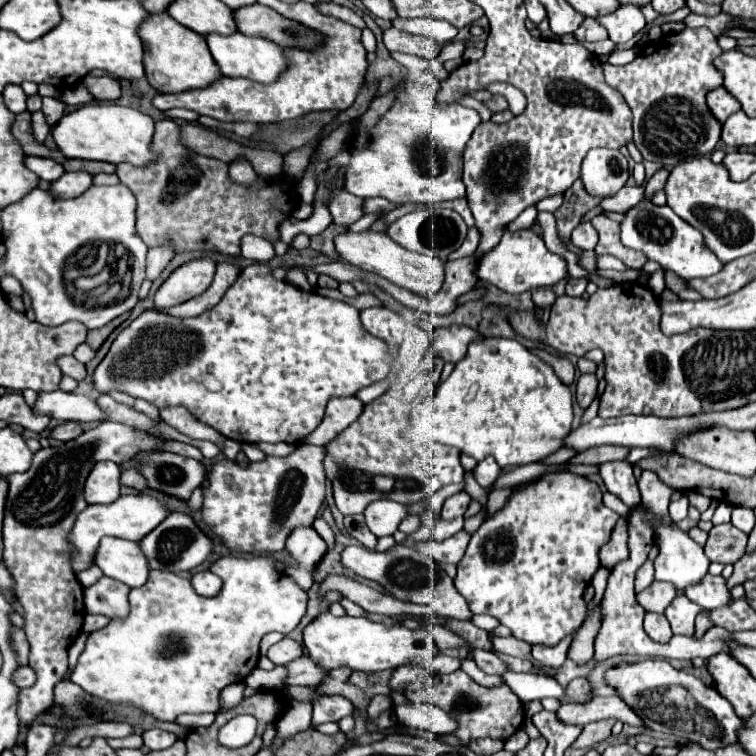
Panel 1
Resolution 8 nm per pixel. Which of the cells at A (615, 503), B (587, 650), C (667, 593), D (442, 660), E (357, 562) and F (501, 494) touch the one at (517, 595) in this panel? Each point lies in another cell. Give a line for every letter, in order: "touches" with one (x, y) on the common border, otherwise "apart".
A: touches (609, 507)
B: touches (580, 625)
C: apart
D: apart
E: touches (463, 597)
F: touches (502, 506)

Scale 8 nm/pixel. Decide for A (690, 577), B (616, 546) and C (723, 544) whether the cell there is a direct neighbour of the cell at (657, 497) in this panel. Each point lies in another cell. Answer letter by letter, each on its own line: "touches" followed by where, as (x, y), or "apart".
A: touches (654, 512)
B: apart
C: apart

